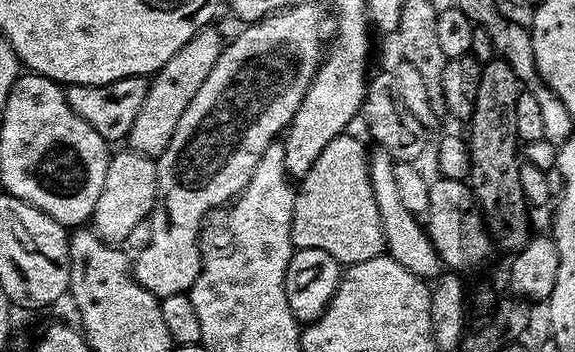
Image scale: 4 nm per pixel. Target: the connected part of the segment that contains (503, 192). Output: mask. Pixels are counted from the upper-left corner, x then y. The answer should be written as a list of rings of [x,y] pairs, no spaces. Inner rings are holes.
[[[495,56],[490,62],[482,63],[481,88],[477,88],[477,104],[473,116],[469,120],[471,134],[469,145],[471,147],[471,172],[469,185],[474,193],[476,203],[485,219],[485,225],[494,241],[503,246],[508,246],[511,252],[526,245],[533,237],[531,231],[531,214],[525,192],[522,190],[520,176],[521,143],[515,135],[517,124],[517,96],[521,93],[521,83],[510,63],[506,59]]]

